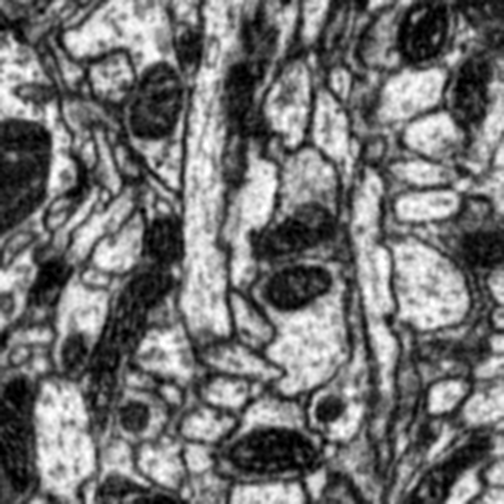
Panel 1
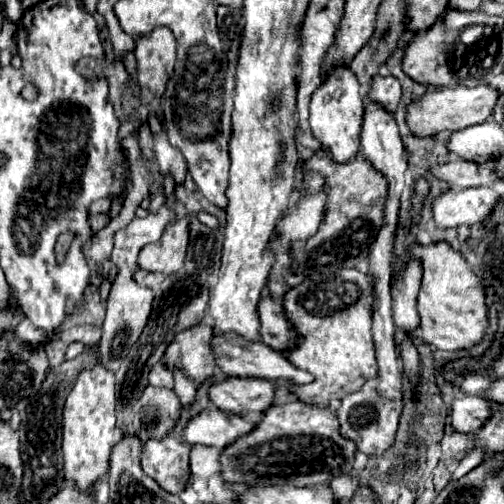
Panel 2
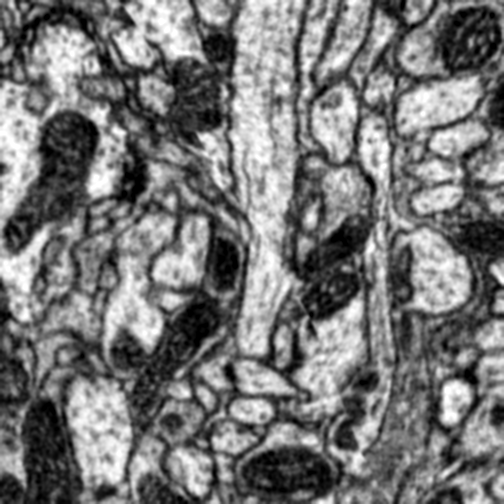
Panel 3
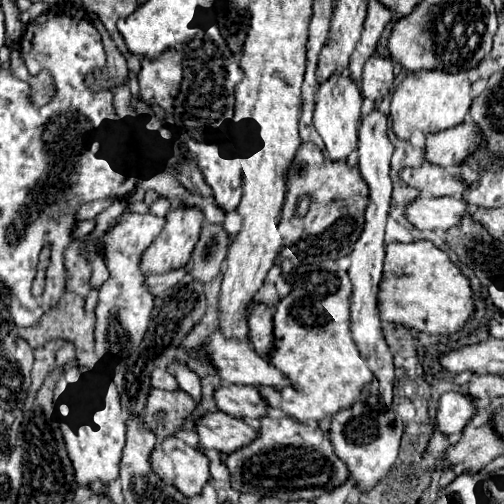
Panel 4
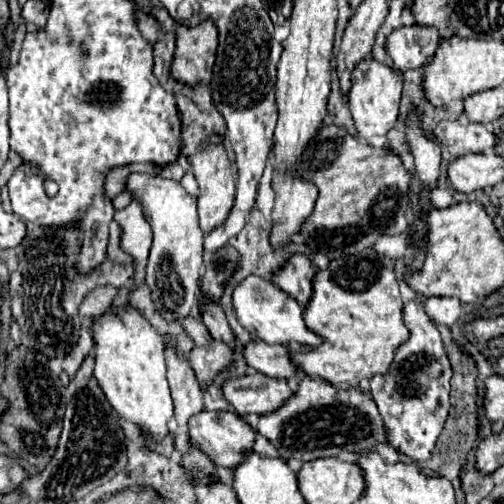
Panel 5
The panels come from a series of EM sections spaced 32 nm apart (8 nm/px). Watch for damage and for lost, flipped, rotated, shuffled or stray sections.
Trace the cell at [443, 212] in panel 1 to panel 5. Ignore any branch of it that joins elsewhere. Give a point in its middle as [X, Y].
[469, 172]

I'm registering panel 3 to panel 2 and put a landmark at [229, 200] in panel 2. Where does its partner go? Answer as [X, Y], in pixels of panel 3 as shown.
[234, 178]

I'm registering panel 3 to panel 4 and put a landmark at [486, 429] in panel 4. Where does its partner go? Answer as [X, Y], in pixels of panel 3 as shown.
[481, 424]

